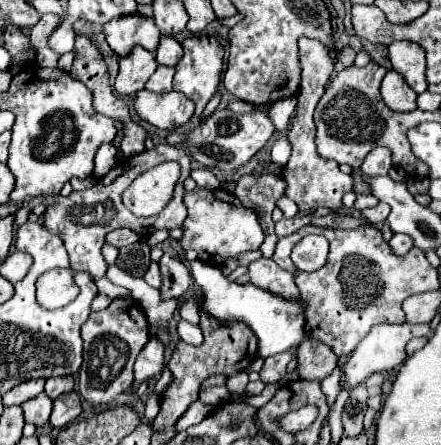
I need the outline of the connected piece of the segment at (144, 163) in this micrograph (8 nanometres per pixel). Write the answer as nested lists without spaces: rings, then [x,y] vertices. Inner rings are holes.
[[[157,145],[155,149],[151,151],[143,151],[139,155],[135,155],[133,159],[127,159],[123,163],[119,163],[117,167],[113,167],[105,177],[101,177],[91,189],[85,189],[85,191],[71,191],[69,195],[55,195],[55,203],[47,207],[45,211],[45,219],[43,219],[43,227],[55,235],[59,235],[65,243],[65,249],[71,257],[71,269],[73,271],[87,271],[93,279],[101,279],[105,277],[107,273],[107,263],[103,259],[103,253],[101,253],[101,247],[105,243],[105,235],[109,231],[115,231],[115,229],[123,229],[123,227],[129,227],[133,229],[135,233],[139,235],[151,235],[155,233],[157,229],[173,229],[173,227],[179,227],[183,225],[185,217],[187,217],[187,207],[183,203],[183,195],[185,195],[185,189],[183,189],[183,181],[189,177],[189,157],[187,153],[181,149],[181,147],[171,147],[171,145]],[[163,161],[177,161],[179,165],[187,165],[183,167],[183,177],[181,181],[177,183],[177,189],[175,189],[175,195],[171,199],[171,203],[159,213],[159,215],[153,215],[153,217],[137,217],[133,215],[123,203],[121,203],[121,193],[127,189],[127,185],[131,185],[131,181],[145,173],[147,169],[163,163]]]

